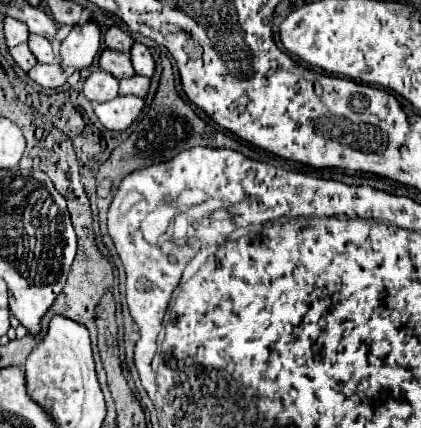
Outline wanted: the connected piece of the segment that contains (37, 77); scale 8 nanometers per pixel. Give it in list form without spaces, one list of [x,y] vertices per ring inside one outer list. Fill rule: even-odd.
[[[37,63],[31,71],[29,71],[29,79],[33,79],[35,83],[39,83],[45,89],[53,89],[59,87],[67,81],[67,73],[61,65],[51,63],[51,65],[41,65]]]

